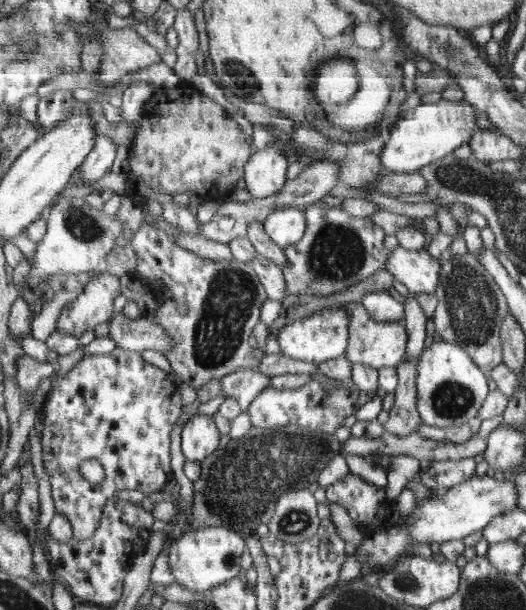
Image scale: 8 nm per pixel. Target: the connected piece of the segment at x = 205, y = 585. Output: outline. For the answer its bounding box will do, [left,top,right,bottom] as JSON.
[168,526,245,594]

